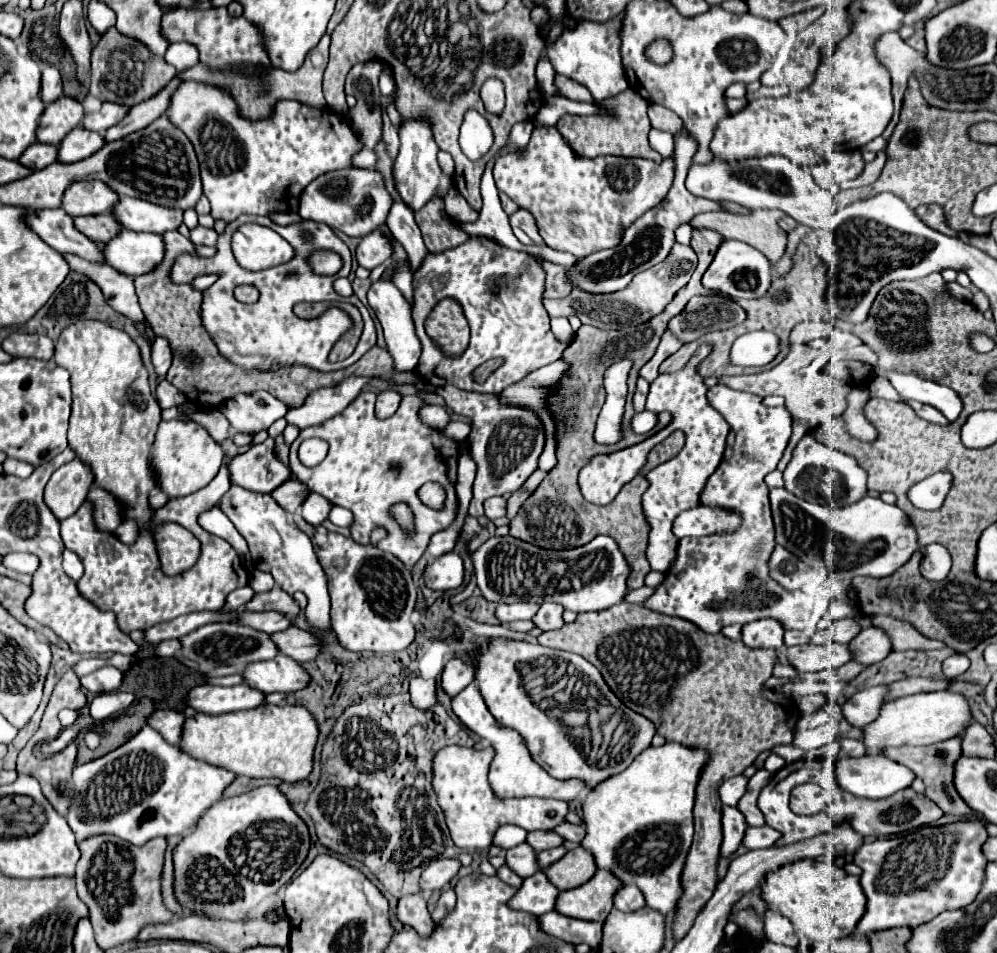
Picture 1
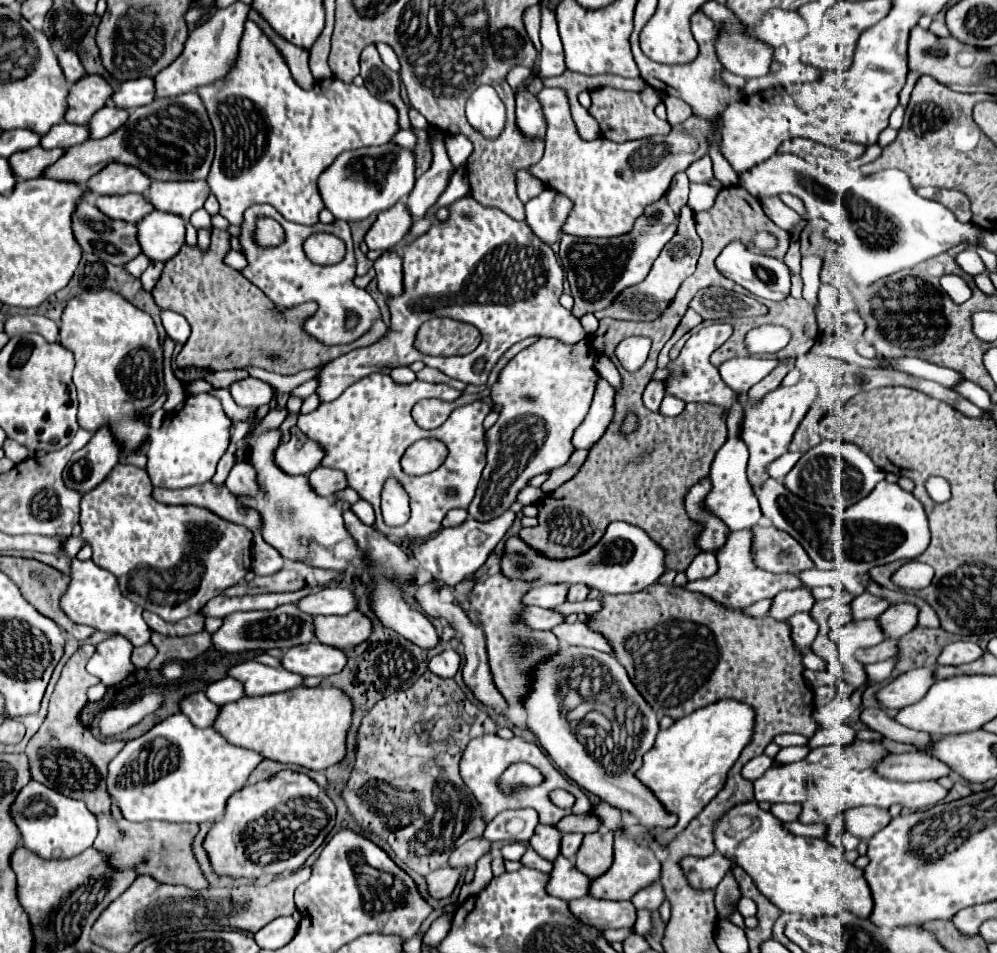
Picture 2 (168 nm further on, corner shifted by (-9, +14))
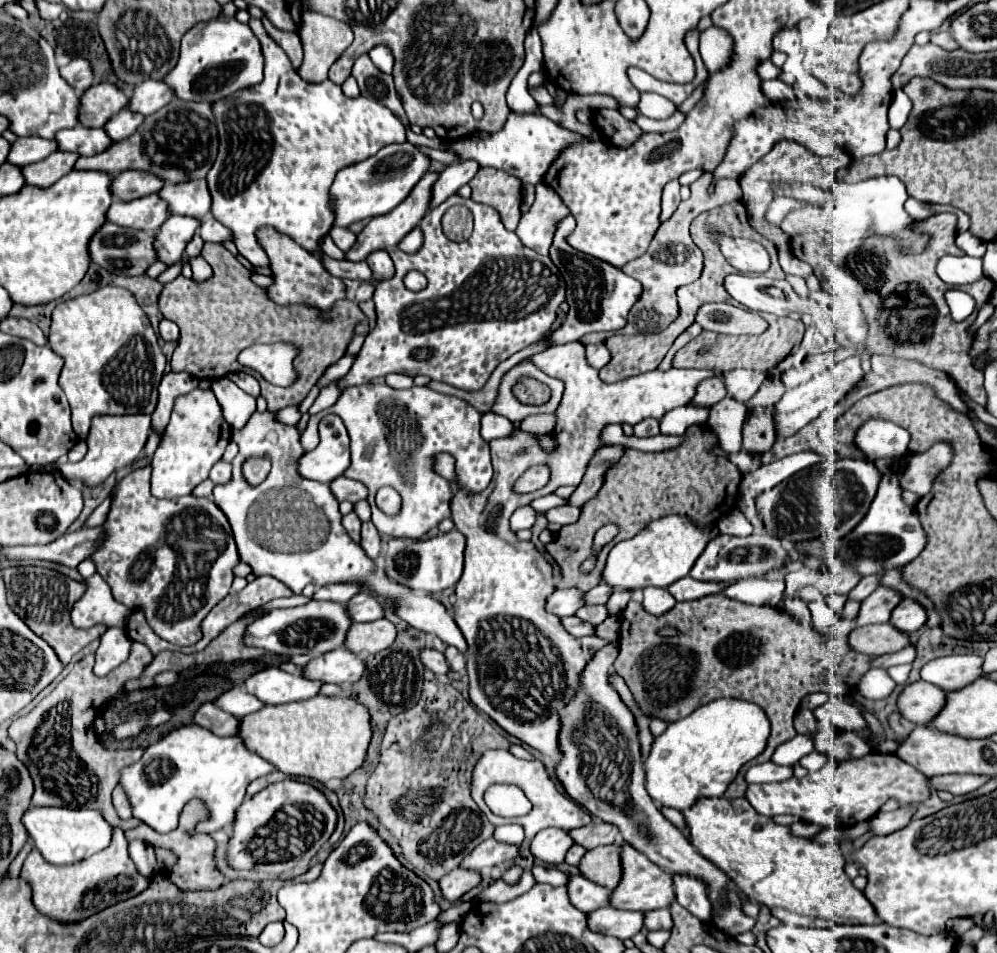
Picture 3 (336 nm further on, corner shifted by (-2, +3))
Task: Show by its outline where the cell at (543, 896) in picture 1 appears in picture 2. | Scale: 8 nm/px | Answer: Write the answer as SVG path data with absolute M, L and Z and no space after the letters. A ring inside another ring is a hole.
M560 854L560 858L554 860L554 870L550 872L550 878L552 878L552 882L548 882L548 892L556 894L568 902L590 894L592 878L588 878L586 874L576 870L574 862L570 858L564 858L562 854Z

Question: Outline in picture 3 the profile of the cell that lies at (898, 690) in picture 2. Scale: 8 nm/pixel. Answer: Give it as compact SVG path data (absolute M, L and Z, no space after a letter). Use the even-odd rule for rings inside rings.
M915 681L915 683L909 683L897 697L897 711L921 725L921 723L927 723L931 721L943 707L945 703L945 693L943 689L937 689L935 685L929 685L927 681Z

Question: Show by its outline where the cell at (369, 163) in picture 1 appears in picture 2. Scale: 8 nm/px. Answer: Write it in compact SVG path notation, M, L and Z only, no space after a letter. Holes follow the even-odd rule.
M400 130L394 138L392 138L392 142L396 142L398 146L404 146L404 148L414 148L416 146L416 134L412 132L412 130Z

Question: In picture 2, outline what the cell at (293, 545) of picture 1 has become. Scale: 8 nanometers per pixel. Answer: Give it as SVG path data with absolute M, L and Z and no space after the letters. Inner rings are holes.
M248 462L234 464L226 478L226 486L232 494L252 494L252 496L258 494L256 470L252 470L252 466L248 466Z

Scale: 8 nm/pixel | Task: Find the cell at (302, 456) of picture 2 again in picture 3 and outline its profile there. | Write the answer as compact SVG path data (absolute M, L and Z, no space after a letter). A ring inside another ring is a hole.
M327 415L321 423L321 441L313 451L303 453L301 461L297 461L297 473L305 479L329 483L349 467L349 435L337 415Z

